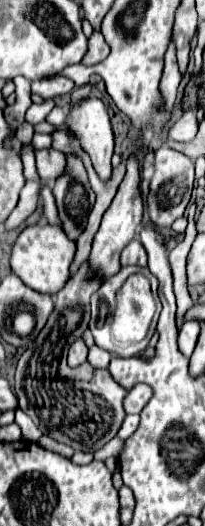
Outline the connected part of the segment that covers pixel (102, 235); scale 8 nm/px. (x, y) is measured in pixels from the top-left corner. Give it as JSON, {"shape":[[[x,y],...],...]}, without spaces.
{"shape":[[[130,155],[126,159],[126,175],[124,175],[122,183],[118,185],[116,197],[112,199],[110,207],[106,209],[100,229],[94,235],[94,243],[92,243],[90,263],[102,277],[108,279],[110,275],[116,275],[120,271],[120,253],[136,237],[136,229],[142,223],[142,207],[144,207],[144,201],[140,195],[140,163],[138,163],[136,155]]]}

